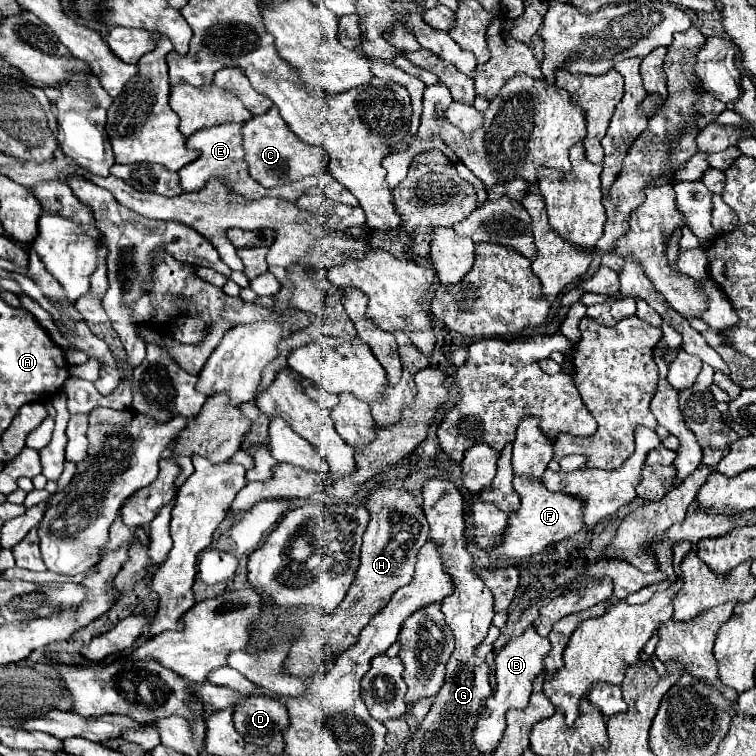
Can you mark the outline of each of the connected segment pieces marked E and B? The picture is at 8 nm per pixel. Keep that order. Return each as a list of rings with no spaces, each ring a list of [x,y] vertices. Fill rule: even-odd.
[[[226,122],[226,124],[218,124],[218,126],[210,126],[210,128],[202,128],[198,132],[194,132],[188,140],[186,140],[186,146],[190,150],[198,150],[200,156],[186,164],[184,168],[180,168],[178,176],[180,176],[180,188],[182,188],[182,194],[186,192],[198,192],[202,190],[204,182],[208,182],[208,178],[212,176],[228,176],[230,184],[246,198],[262,198],[262,196],[278,196],[278,198],[286,198],[286,200],[298,200],[300,196],[306,194],[308,188],[316,186],[318,184],[318,178],[322,176],[322,184],[326,184],[326,176],[328,176],[328,182],[330,182],[330,174],[318,174],[318,176],[310,176],[310,178],[304,178],[304,180],[298,180],[298,182],[292,182],[292,184],[286,184],[286,186],[278,186],[274,190],[266,190],[262,188],[258,182],[254,182],[254,178],[250,178],[248,174],[248,164],[244,160],[244,148],[242,148],[242,124],[240,122]]]
[[[528,626],[518,638],[508,642],[500,652],[496,652],[496,690],[494,694],[486,700],[484,712],[476,720],[474,736],[472,742],[480,752],[490,752],[494,746],[500,742],[504,730],[506,730],[506,712],[510,708],[526,708],[528,698],[532,694],[532,684],[538,674],[544,672],[544,656],[550,652],[552,644],[548,638],[540,636],[534,626]]]

